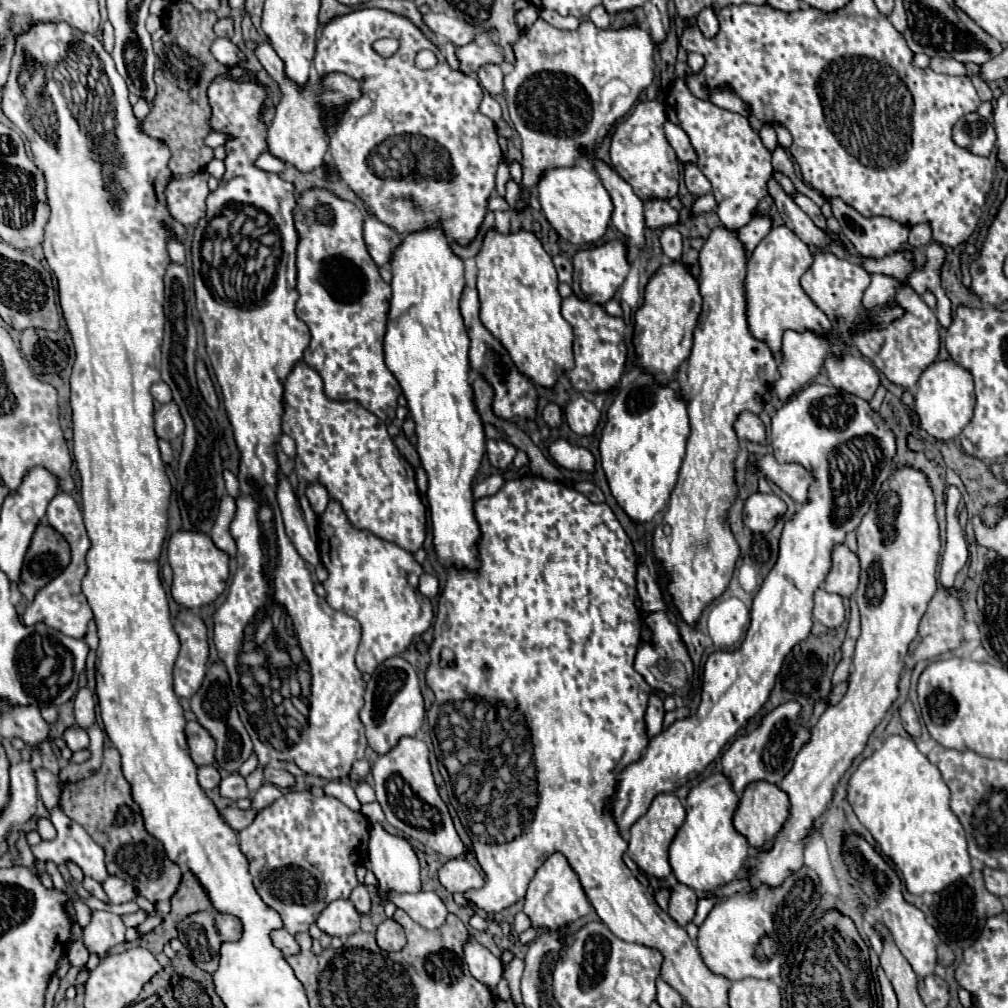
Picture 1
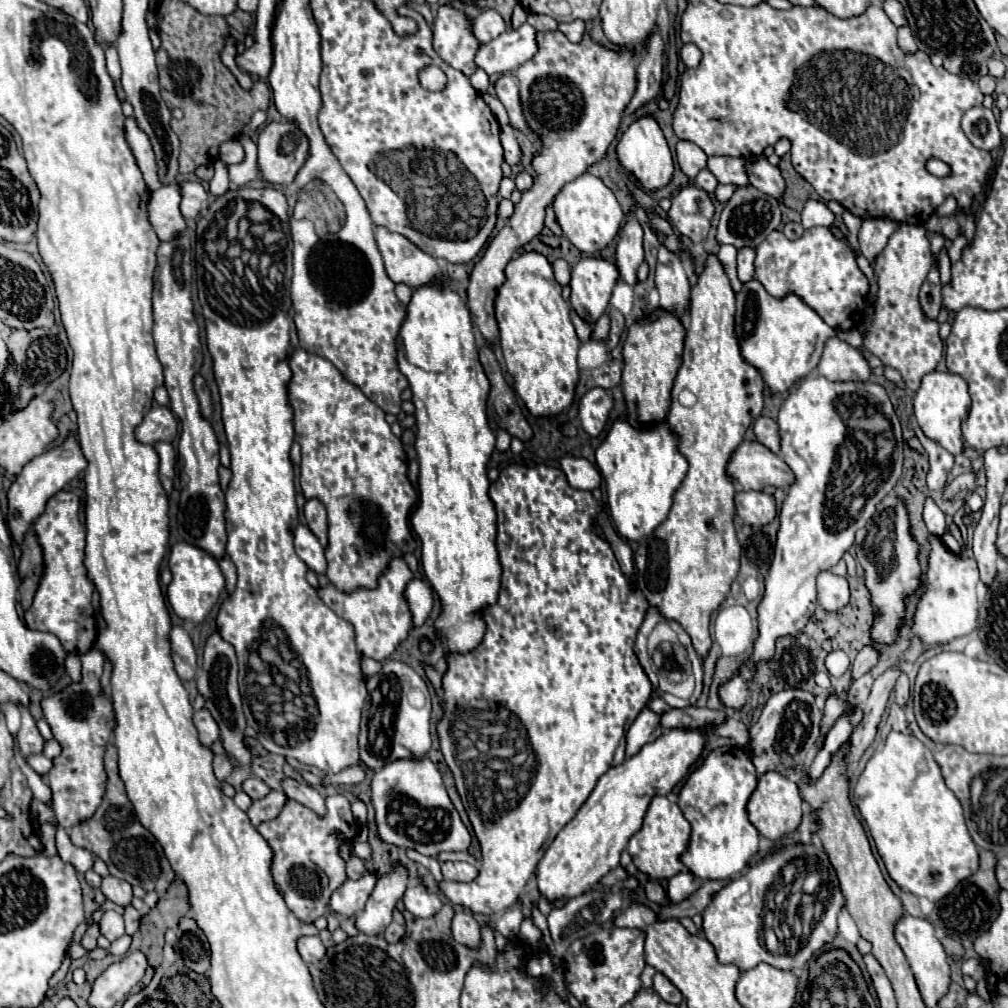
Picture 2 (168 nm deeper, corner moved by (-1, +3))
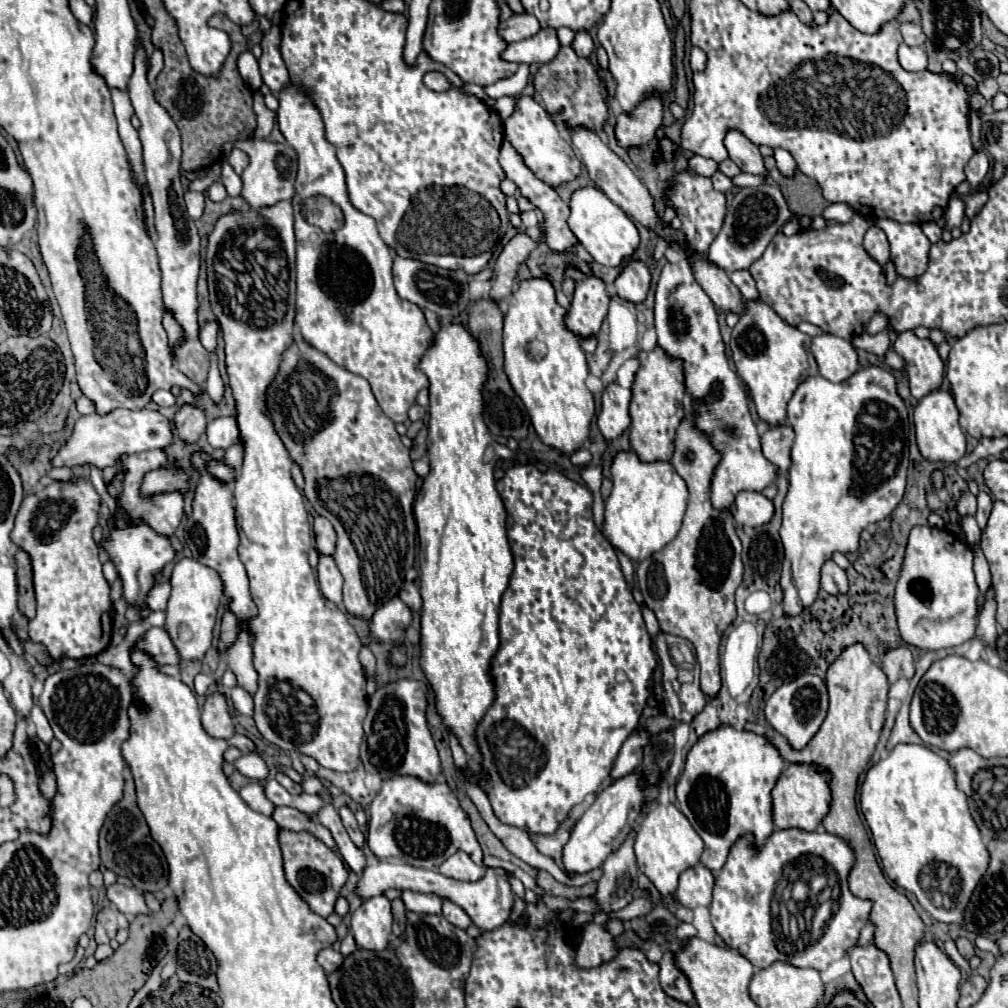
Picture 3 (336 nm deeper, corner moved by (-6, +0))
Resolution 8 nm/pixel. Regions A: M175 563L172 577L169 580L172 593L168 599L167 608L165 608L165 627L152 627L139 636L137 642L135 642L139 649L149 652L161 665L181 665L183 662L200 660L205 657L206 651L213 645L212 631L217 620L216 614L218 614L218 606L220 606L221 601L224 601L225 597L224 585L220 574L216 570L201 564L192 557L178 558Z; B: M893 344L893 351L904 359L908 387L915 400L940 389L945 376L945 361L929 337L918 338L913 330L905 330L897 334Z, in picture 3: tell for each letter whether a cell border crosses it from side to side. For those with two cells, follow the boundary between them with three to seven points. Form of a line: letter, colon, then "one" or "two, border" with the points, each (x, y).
A: two, border (165, 627), (179, 657), (183, 661)
B: one

